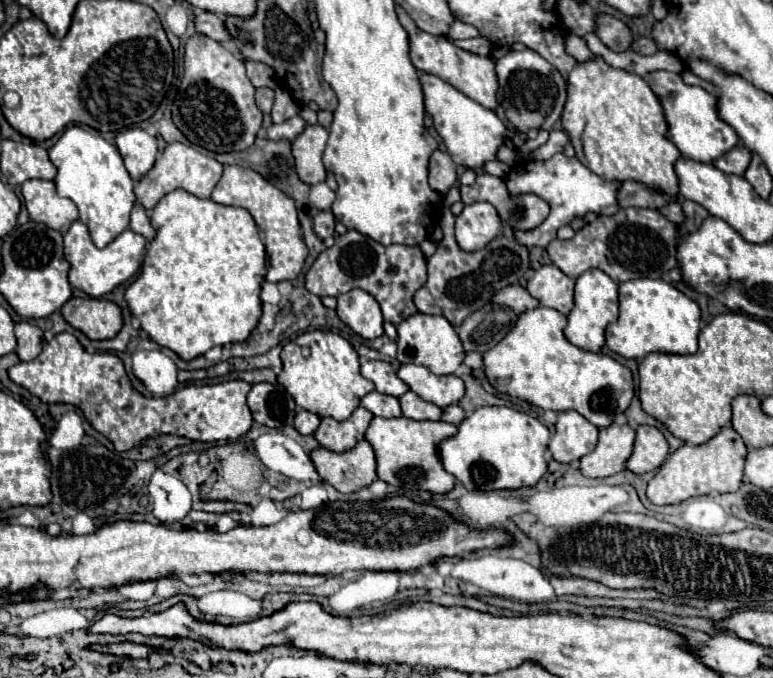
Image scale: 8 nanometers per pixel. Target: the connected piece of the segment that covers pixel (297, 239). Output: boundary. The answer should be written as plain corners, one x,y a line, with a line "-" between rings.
227,165
221,181
215,185
211,193
211,199
221,205
235,205
235,207
247,209
253,215
257,227
263,229
265,249
269,257
269,267
267,267
267,277
265,277
267,281
271,283
291,281
301,273
305,257
307,257
307,245
303,241
295,201
291,197
287,197
269,181
265,181
257,171
245,169
239,165

